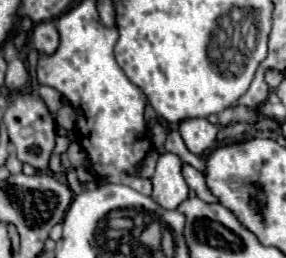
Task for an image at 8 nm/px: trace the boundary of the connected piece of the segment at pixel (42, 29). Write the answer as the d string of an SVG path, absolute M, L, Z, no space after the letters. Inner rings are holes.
M40 22L34 30L32 30L32 44L38 52L42 54L52 54L52 50L56 50L58 46L58 30L52 22Z

